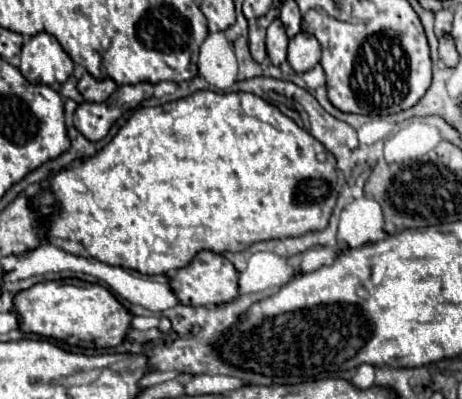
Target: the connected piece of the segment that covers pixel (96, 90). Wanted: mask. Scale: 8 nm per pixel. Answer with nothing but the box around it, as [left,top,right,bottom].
[79,73,117,103]

